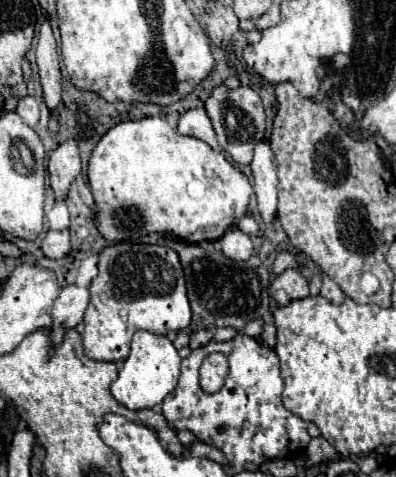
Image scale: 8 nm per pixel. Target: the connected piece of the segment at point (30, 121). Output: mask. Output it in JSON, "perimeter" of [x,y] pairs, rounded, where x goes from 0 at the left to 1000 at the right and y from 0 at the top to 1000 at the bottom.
{"perimeter":[[[66,201],[45,214],[40,222],[45,243],[56,247],[56,256],[66,256],[71,264],[91,264],[96,247],[101,247],[101,231],[96,231],[96,214],[81,201]]]}

